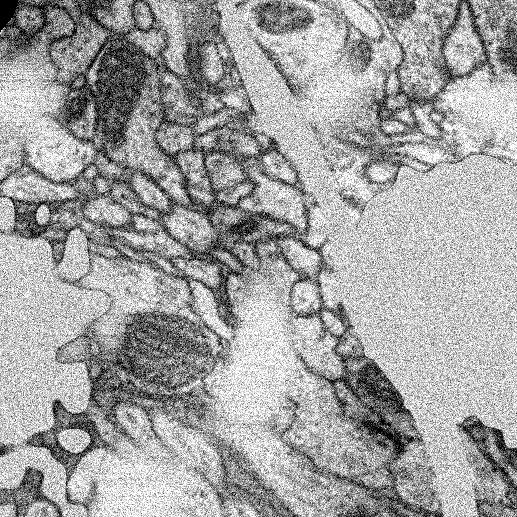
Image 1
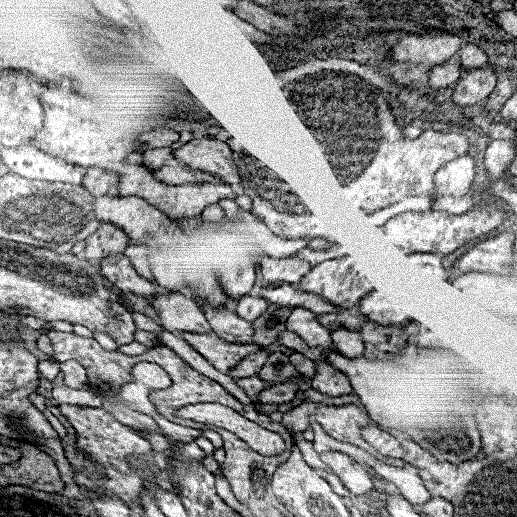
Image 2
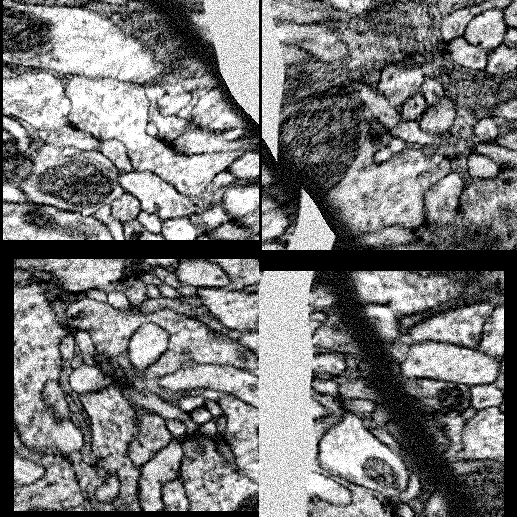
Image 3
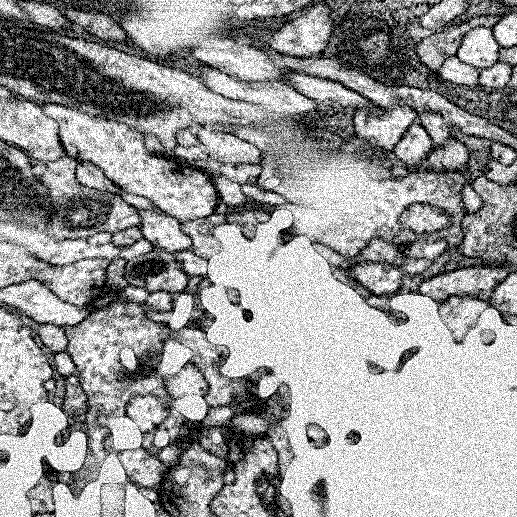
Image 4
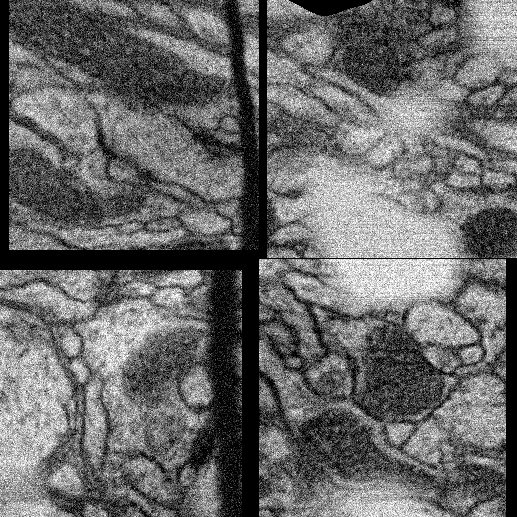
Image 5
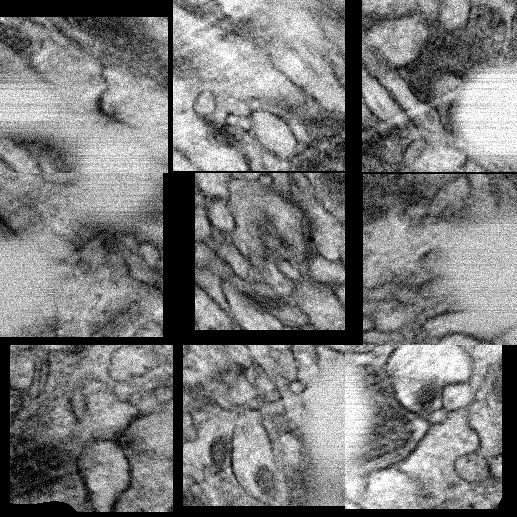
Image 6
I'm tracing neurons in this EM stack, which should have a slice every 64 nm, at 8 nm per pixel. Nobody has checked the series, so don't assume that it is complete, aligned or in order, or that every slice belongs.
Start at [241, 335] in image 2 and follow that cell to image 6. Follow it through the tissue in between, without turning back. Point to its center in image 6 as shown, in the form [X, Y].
[246, 239]

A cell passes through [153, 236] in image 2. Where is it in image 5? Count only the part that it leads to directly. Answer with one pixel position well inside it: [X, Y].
[198, 219]

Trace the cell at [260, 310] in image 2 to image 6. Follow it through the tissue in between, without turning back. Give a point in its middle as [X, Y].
[272, 274]

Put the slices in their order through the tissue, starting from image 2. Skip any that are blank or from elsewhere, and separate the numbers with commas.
2, 3, 1, 6, 4, 5

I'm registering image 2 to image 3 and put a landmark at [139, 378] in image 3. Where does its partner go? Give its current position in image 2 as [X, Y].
[138, 405]

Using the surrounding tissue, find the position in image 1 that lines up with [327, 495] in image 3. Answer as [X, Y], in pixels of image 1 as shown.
[352, 4]

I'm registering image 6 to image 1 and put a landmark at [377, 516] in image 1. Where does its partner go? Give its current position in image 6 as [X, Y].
[114, 36]

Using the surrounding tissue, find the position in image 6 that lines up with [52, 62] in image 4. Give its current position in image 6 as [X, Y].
[129, 34]

